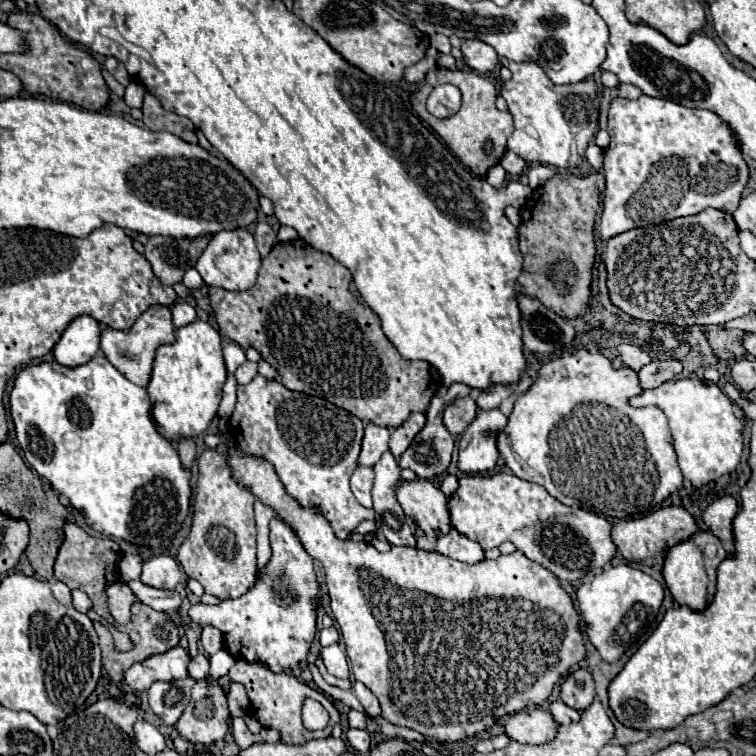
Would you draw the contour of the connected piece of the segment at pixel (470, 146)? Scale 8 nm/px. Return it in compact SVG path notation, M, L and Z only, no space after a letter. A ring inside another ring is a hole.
M437 68L435 72L429 72L427 78L425 78L425 86L417 92L411 94L411 104L413 108L417 110L417 114L447 142L447 146L455 152L455 156L471 168L471 172L477 176L477 178L485 178L487 176L487 170L495 164L501 162L505 150L507 150L507 138L511 136L513 132L513 118L509 112L499 112L495 108L495 98L497 98L497 90L495 86L481 74L473 72L473 70L447 70L447 68ZM439 84L453 84L461 90L463 94L463 104L461 104L461 110L447 118L447 120L439 120L435 116L431 116L425 108L425 100L431 92L431 88L439 86ZM487 142L493 142L493 152L487 154L485 152L485 144Z

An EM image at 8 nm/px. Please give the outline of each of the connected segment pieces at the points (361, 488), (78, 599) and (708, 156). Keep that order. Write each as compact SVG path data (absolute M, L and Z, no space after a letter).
M359 466L353 476L351 476L351 490L355 494L355 498L365 506L371 508L371 488L373 488L373 480L375 480L375 470L371 466Z
M73 590L73 606L79 610L79 612L89 612L91 610L91 600L85 592L81 590Z
M645 94L637 100L617 96L609 106L607 132L611 136L611 142L605 148L603 164L607 178L601 216L603 242L627 230L657 226L679 216L699 214L705 208L717 208L727 214L737 210L741 192L749 178L749 170L739 152L739 146L731 136L731 130L719 120L717 114L709 110L691 110L671 100L659 100Z

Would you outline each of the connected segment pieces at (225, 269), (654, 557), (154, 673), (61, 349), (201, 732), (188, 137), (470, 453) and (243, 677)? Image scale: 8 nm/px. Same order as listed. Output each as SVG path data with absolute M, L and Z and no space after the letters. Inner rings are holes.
M247 228L235 230L221 230L211 236L207 248L203 250L201 258L197 260L195 268L203 276L209 286L221 286L225 290L247 290L255 284L257 272L261 268L261 256L255 244L253 234Z
M661 506L651 511L651 514L637 518L637 520L619 520L611 530L611 540L621 552L621 556L629 562L641 562L647 566L661 564L665 554L677 542L687 540L697 530L693 516L680 506Z
M179 644L159 656L151 656L143 662L133 664L125 672L125 684L131 690L143 692L157 680L171 682L171 680L179 680L179 678L187 676L187 664L189 664L189 654Z
M81 314L73 318L61 334L59 342L53 348L53 356L55 360L59 360L59 364L67 364L69 368L73 368L91 360L91 356L95 356L97 350L99 322L89 314Z
M217 678L197 680L193 686L191 700L177 720L175 728L189 742L213 744L223 740L229 730L229 708L227 694L219 686Z
M147 92L141 110L143 110L143 122L149 130L153 130L153 132L165 130L165 132L171 132L171 134L183 138L189 144L197 144L197 134L195 134L193 122L175 112L167 112L153 94Z
M479 410L477 418L465 428L459 440L459 470L467 474L487 472L497 460L495 438L507 424L507 416L501 410Z
M237 660L235 666L229 670L229 678L235 682L241 682L251 698L251 704L255 704L255 716L259 718L259 722L263 726L271 726L277 728L281 732L281 742L285 744L303 744L307 740L313 738L327 738L332 733L334 725L340 722L340 714L335 710L335 706L327 700L325 694L313 690L309 684L299 682L293 674L285 674L285 672L271 672L271 668L267 664L261 662L247 662L247 660ZM305 698L313 698L317 702L323 704L323 708L329 712L331 718L325 730L307 730L303 726L301 720L301 708Z

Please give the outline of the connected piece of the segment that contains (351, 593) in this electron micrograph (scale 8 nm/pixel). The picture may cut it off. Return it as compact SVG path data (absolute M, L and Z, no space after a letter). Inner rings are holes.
M229 448L227 456L229 456L229 466L233 470L233 478L237 478L237 482L243 488L251 490L259 500L263 500L265 504L275 508L275 512L295 530L295 534L299 536L299 540L305 546L307 554L323 564L325 584L327 584L329 598L331 598L331 610L333 610L333 616L335 616L335 620L339 624L339 630L343 634L343 642L347 646L347 656L351 660L351 672L353 672L355 680L363 682L379 698L381 710L383 710L381 716L387 722L397 724L397 726L405 726L405 728L413 728L413 730L417 730L417 732L421 732L429 738L439 740L439 742L447 742L447 744L459 742L459 740L475 736L477 732L481 734L481 732L493 728L495 722L505 718L505 716L517 714L523 708L543 704L551 696L553 686L557 684L557 680L567 676L569 670L583 660L585 646L583 646L583 638L581 638L581 632L579 632L579 616L573 608L573 602L571 602L569 594L559 586L559 580L549 570L545 570L541 564L529 560L523 552L515 550L513 554L501 554L497 560L481 560L477 564L465 564L465 562L447 558L439 552L427 552L427 550L411 548L411 546L391 546L389 552L377 552L373 548L373 544L369 544L369 542L353 542L349 538L339 540L333 534L329 522L319 514L317 508L305 510L287 496L283 484L279 482L277 474L275 474L275 470L269 462L265 462L261 458L245 456L243 452L239 452L239 448Z

